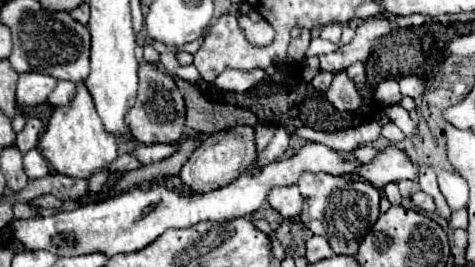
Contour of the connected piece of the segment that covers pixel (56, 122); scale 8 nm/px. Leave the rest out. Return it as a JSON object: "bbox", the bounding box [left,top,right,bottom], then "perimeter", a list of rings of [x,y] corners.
{"bbox":[38,84,118,178],"perimeter":[[[78,84],[78,94],[70,104],[54,110],[46,126],[46,132],[40,136],[38,150],[58,174],[72,178],[90,178],[92,174],[104,170],[112,160],[116,160],[118,156],[116,138],[110,138],[110,134],[102,130],[102,122],[96,114],[90,92],[86,90],[84,84]]]}

